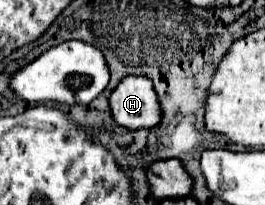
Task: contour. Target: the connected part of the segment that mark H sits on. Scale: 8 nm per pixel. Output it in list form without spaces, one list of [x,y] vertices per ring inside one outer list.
[[[124,77],[110,93],[108,103],[114,121],[130,131],[154,127],[160,121],[160,103],[146,77]]]

